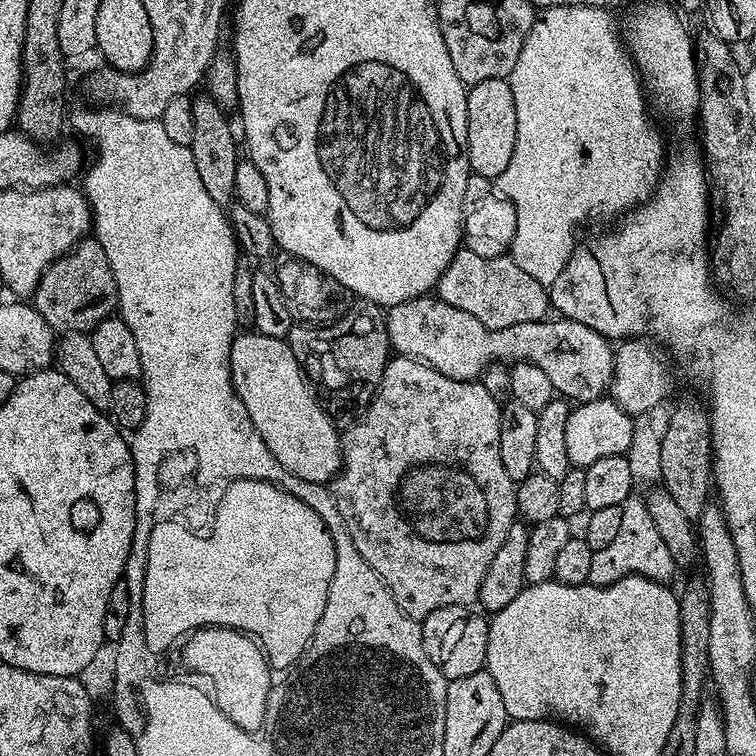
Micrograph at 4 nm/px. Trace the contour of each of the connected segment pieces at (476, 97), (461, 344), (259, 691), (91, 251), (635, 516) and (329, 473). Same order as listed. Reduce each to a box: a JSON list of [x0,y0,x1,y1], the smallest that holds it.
[[466,78,518,181],[386,295,614,404],[183,626,272,733],[34,238,117,334],[587,510,677,586],[230,330,341,484]]

